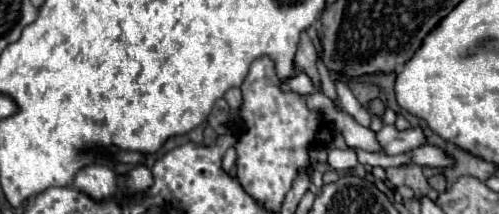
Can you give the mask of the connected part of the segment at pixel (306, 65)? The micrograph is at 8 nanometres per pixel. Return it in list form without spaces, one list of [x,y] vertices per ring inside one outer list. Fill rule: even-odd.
[[[303,33],[303,35],[301,35],[301,45],[299,45],[299,51],[297,51],[297,57],[295,57],[295,65],[297,65],[297,69],[309,73],[315,83],[319,83],[319,79],[317,79],[317,69],[315,69],[315,61],[317,61],[317,51],[315,51],[315,47],[311,45],[307,33]]]

